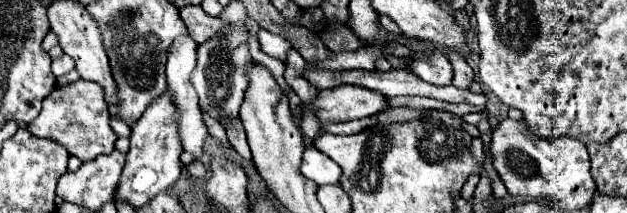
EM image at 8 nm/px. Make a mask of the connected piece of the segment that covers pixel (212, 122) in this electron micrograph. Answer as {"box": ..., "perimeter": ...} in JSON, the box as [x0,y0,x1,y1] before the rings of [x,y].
{"box":[202,111,230,147],"perimeter":[[[204,111],[202,115],[204,115],[202,119],[204,119],[206,127],[208,127],[208,133],[210,133],[210,135],[220,143],[220,145],[226,145],[226,147],[228,147],[230,143],[228,143],[228,139],[226,139],[226,131],[224,131],[224,127],[222,127],[222,125],[220,125],[220,123],[210,115],[210,113]]]}

